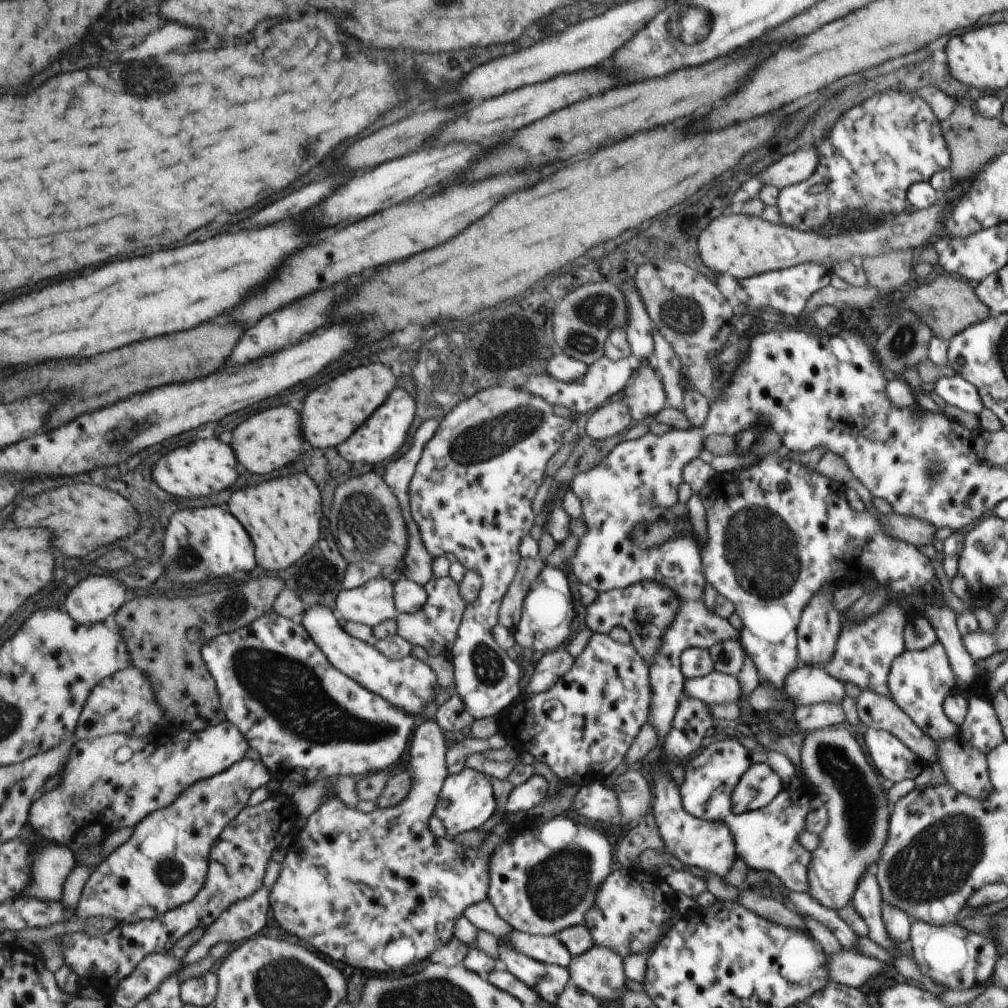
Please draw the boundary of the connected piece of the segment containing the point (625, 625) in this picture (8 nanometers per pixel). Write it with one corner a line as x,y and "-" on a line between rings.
657,580
649,583
631,584
631,586
603,591
586,607
586,626
593,633
608,634
611,628
623,628
629,634
633,648
651,664
651,656
661,644
661,636
665,628
673,622
673,616
680,611
681,598
671,592
665,584
657,584

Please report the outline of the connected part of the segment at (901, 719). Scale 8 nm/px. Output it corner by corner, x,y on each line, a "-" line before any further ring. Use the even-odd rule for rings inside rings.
860,691
855,702
857,718
861,724
872,729
881,729
898,738
912,754
928,763
937,762
935,741
923,734
913,720
899,710
890,699
869,691

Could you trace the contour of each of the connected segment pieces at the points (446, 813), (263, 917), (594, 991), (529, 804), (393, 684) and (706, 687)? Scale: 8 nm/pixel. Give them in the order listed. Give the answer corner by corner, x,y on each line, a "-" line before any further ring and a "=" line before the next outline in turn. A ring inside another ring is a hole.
464,767
463,770
448,775
440,790
435,810
432,812
443,824
449,836
479,828
495,810
493,791
488,776
476,770
=
264,886
261,890
258,890
248,898
247,900
241,900
237,904
233,904
228,911
225,911
221,918
213,923
213,926
209,925
207,927
207,932
205,932
205,938
200,938
197,944
187,952
187,956
183,958
185,965
189,965
205,956
209,955
211,948
215,947
216,944
220,942
244,942
253,938
255,934
260,934
263,928
267,926
269,922
269,910
272,908
272,889
=
593,945
583,954
572,957
569,966
567,966
569,983
575,986
575,988
587,992
593,998
603,1000
603,1002
617,1001
619,996
621,998
621,995
628,990
624,982
626,977
623,974
623,964
621,961
620,953
613,952
613,949
610,948
=
533,774
525,782
516,785
510,791
503,812
527,812
537,806
547,794
547,781
=
314,605
307,607
299,622
305,630
316,641
317,646
322,652
327,654
333,666
349,676
352,681
362,685
369,692
376,693
377,696
384,697
389,703
401,708
404,712
411,713
413,716
421,715
425,704
429,703
439,692
439,686
435,682
435,674
411,655
399,660
389,660
383,654
379,654
373,645
349,636
338,618
338,613
329,606
=
715,670
702,677
684,679
683,695
705,704
739,704
741,688
735,676

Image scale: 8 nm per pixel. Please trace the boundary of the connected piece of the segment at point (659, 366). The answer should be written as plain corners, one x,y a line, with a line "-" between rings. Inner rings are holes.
654,325
652,326
652,339
655,347
648,362
664,381
664,388
668,394
668,405
675,410
682,411
683,391
679,387
679,379
681,379
679,359

